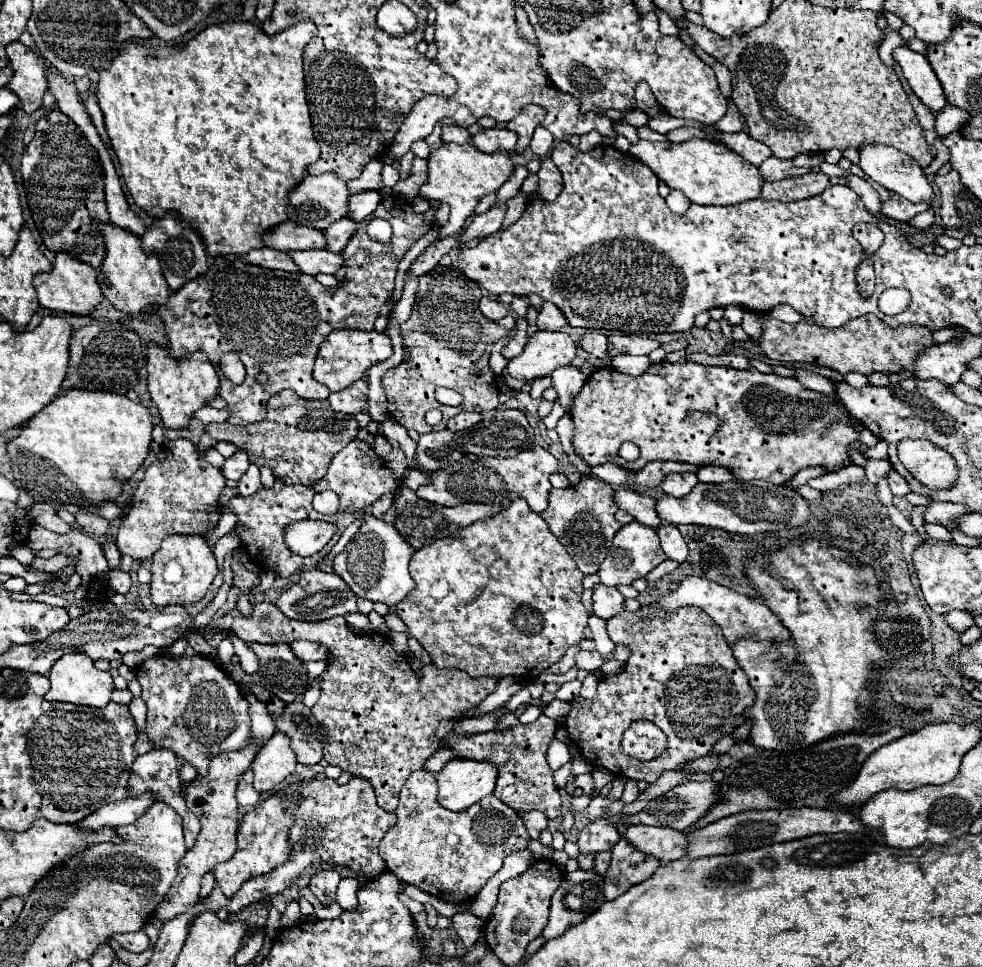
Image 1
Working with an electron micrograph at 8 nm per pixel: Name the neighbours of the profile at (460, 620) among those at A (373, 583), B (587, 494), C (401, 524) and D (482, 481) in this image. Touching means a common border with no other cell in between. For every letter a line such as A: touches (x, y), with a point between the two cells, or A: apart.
A: touches (410, 577)
B: touches (562, 544)
C: touches (465, 527)
D: touches (527, 502)

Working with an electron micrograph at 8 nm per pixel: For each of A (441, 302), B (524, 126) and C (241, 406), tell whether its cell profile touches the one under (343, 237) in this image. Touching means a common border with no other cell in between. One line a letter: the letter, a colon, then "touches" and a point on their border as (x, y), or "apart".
A: apart
B: apart
C: touches (350, 237)

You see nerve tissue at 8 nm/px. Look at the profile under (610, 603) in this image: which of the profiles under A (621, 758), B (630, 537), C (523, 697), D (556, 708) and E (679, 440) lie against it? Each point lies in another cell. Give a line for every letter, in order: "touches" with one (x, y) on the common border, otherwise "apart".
A: touches (614, 615)
B: touches (608, 585)
C: apart
D: apart
E: apart

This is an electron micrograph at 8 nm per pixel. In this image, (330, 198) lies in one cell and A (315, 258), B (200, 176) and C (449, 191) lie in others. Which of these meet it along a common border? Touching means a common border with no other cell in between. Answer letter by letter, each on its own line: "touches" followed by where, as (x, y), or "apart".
A: apart
B: touches (288, 196)
C: apart

